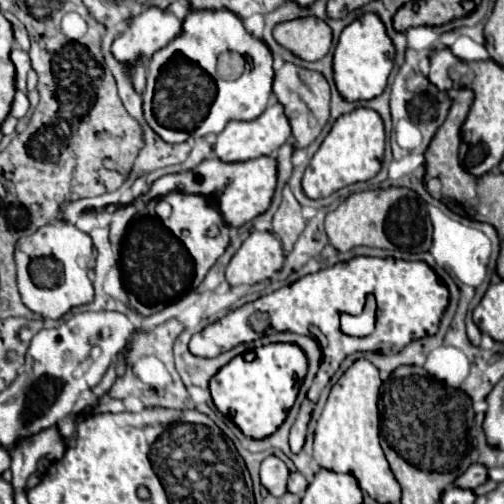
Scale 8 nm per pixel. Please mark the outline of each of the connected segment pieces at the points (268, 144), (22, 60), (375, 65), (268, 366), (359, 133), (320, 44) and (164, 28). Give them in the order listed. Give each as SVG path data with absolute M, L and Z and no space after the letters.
M275 102L259 118L251 122L229 122L225 130L217 134L217 142L213 150L221 162L227 162L227 164L245 162L245 160L253 160L259 156L269 156L279 146L283 146L289 140L289 136L291 136L291 126L283 114L283 106Z
M13 48L13 50L11 50L11 62L15 64L15 86L17 86L17 90L25 92L27 72L31 70L31 62L29 62L27 52L23 52L23 50L19 50L19 48Z
M365 14L359 20L351 22L341 32L333 54L333 78L337 92L343 96L343 100L359 102L377 98L387 86L387 78L393 68L393 56L395 48L377 14Z
M267 344L257 348L257 358L245 362L243 356L225 364L211 380L211 396L221 414L231 416L233 424L247 438L267 438L285 420L291 410L303 376L307 372L307 358L297 344Z
M357 108L349 114L343 114L331 128L331 132L321 142L319 150L311 158L309 168L303 174L303 192L307 198L327 198L333 192L355 184L371 180L381 170L385 150L385 130L381 116L369 108Z
M301 18L277 24L273 38L301 60L321 60L331 46L331 28L319 18Z
M151 6L131 20L131 26L113 42L111 52L121 64L135 68L141 58L149 60L157 50L175 40L175 36L181 36L181 32L181 18Z

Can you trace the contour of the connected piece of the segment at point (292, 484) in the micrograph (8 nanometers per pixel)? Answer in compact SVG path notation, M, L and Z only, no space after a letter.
M293 472L291 476L289 476L289 492L293 492L293 494L297 494L297 496L303 496L305 494L305 490L307 490L307 480L305 480L305 476L303 474L299 474L299 472Z

